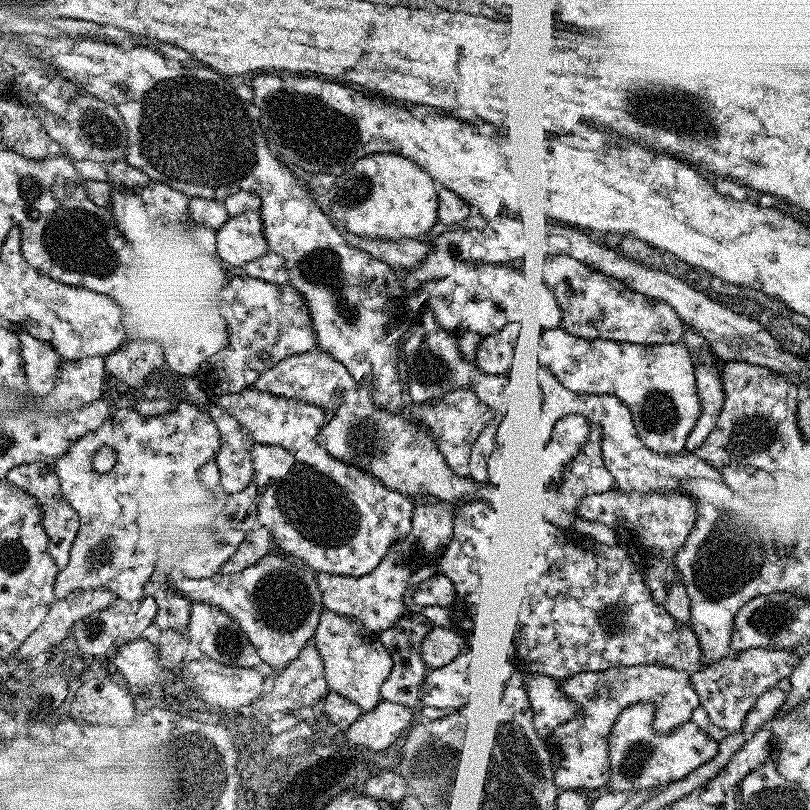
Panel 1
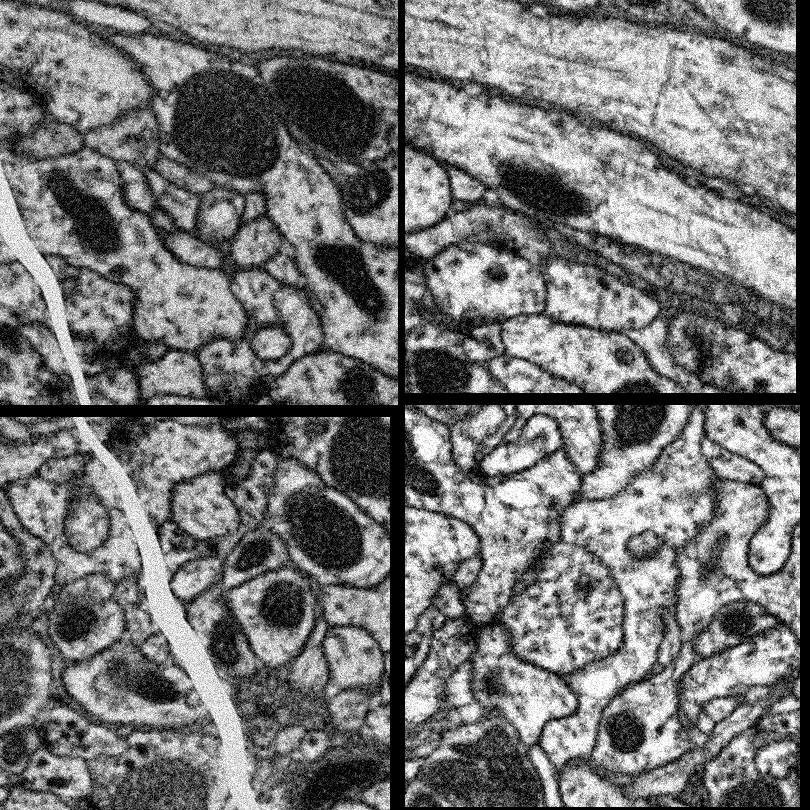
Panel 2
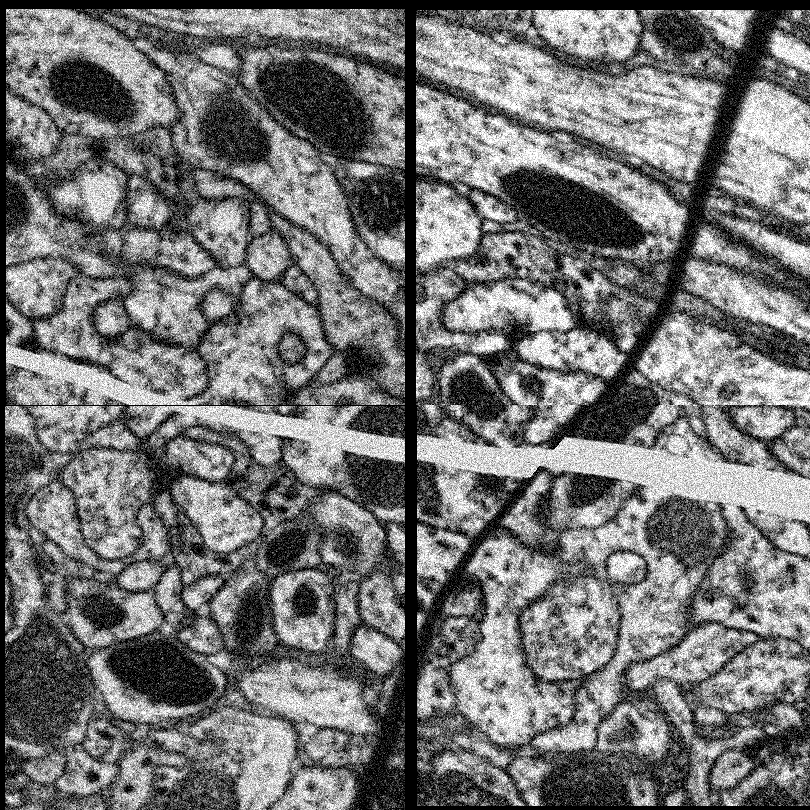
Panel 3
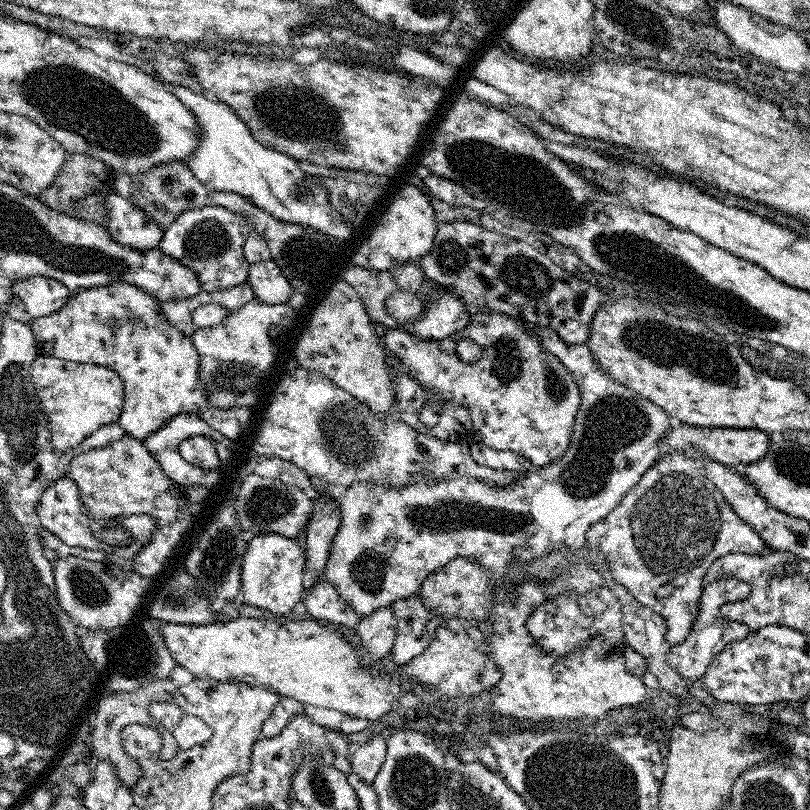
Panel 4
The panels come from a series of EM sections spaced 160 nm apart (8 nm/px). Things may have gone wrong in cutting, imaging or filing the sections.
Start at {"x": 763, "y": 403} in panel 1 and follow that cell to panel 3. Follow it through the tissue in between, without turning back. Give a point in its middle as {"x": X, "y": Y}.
{"x": 786, "y": 532}

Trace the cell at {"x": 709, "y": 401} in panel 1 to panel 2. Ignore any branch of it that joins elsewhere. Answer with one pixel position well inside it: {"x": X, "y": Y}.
{"x": 675, "y": 499}

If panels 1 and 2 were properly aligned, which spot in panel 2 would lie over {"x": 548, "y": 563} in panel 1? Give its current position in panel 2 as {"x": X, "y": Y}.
{"x": 520, "y": 562}

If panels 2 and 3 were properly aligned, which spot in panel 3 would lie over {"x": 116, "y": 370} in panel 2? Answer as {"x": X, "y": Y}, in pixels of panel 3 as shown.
{"x": 132, "y": 375}

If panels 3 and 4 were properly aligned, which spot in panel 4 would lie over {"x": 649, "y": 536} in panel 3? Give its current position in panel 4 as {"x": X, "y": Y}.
{"x": 648, "y": 526}

